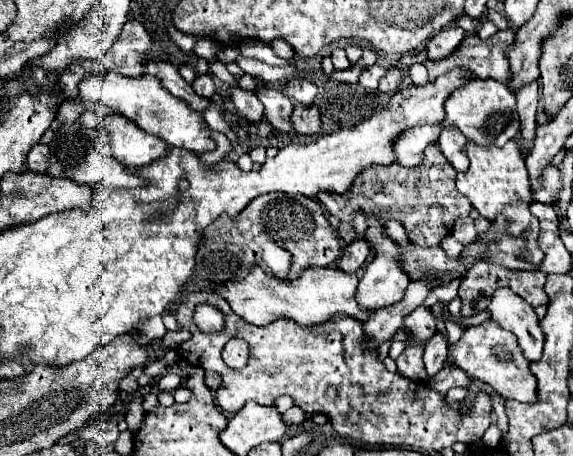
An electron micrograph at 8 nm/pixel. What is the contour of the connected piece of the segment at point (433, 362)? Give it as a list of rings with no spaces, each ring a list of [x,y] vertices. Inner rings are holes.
[[[436,333],[424,349],[424,365],[428,377],[434,377],[444,367],[446,355],[448,355],[448,341],[442,333]]]

